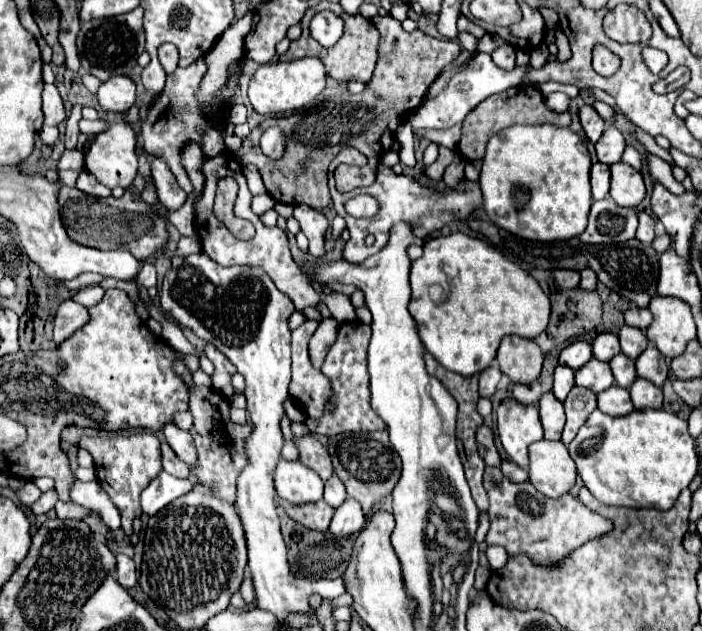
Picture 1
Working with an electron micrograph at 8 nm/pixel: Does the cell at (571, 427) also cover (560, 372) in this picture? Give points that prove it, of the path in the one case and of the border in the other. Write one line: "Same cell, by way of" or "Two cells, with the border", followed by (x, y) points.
Two cells, with the border (563, 402), (567, 398), (567, 395), (571, 392), (571, 389), (573, 389), (573, 387), (575, 386)

